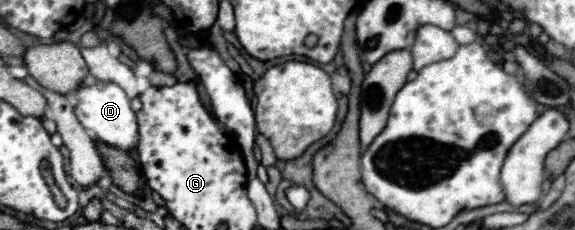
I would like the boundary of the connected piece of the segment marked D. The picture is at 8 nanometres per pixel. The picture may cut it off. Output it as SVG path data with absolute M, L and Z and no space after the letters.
M87 80L79 90L77 98L81 100L79 106L75 106L75 114L79 122L103 144L119 148L123 152L131 152L139 142L137 132L137 116L131 108L131 100L117 84L105 84L99 80Z

